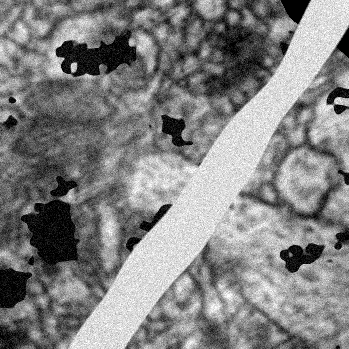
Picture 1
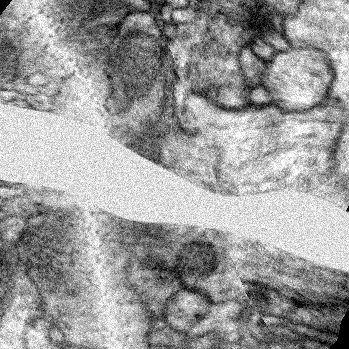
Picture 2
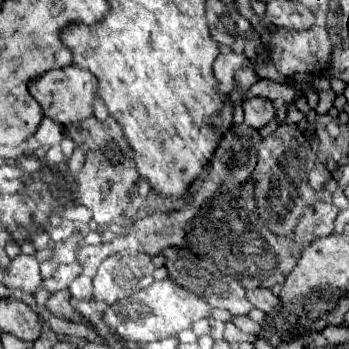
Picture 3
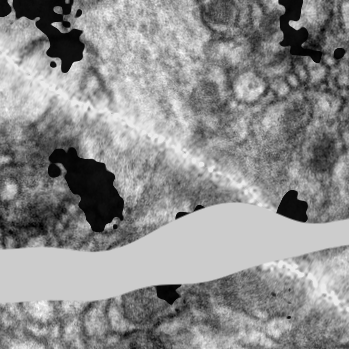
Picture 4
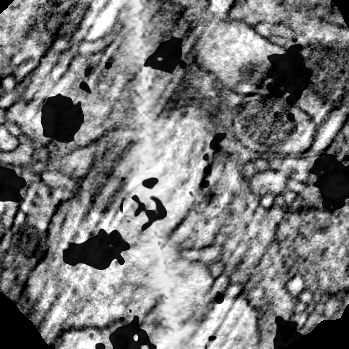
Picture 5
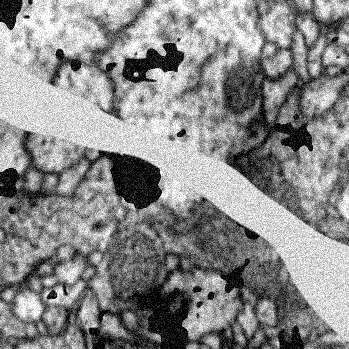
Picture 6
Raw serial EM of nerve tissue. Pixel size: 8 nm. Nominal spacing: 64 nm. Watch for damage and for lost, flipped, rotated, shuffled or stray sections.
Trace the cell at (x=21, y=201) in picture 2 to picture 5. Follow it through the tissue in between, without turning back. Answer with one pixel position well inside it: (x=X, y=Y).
(x=220, y=2)

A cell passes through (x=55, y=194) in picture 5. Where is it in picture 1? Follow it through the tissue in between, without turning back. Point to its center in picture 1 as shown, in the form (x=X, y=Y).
(x=182, y=286)

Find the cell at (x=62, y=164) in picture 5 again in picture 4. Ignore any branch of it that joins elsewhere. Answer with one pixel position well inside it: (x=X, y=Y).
(x=236, y=116)

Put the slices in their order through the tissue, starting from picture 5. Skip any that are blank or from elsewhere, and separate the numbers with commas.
5, 6, 2, 4, 3, 1

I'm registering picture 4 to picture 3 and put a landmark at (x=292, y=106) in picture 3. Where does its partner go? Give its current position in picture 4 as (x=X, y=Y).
(x=282, y=83)

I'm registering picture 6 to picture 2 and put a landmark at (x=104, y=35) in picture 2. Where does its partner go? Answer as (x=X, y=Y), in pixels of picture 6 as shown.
(x=120, y=318)

